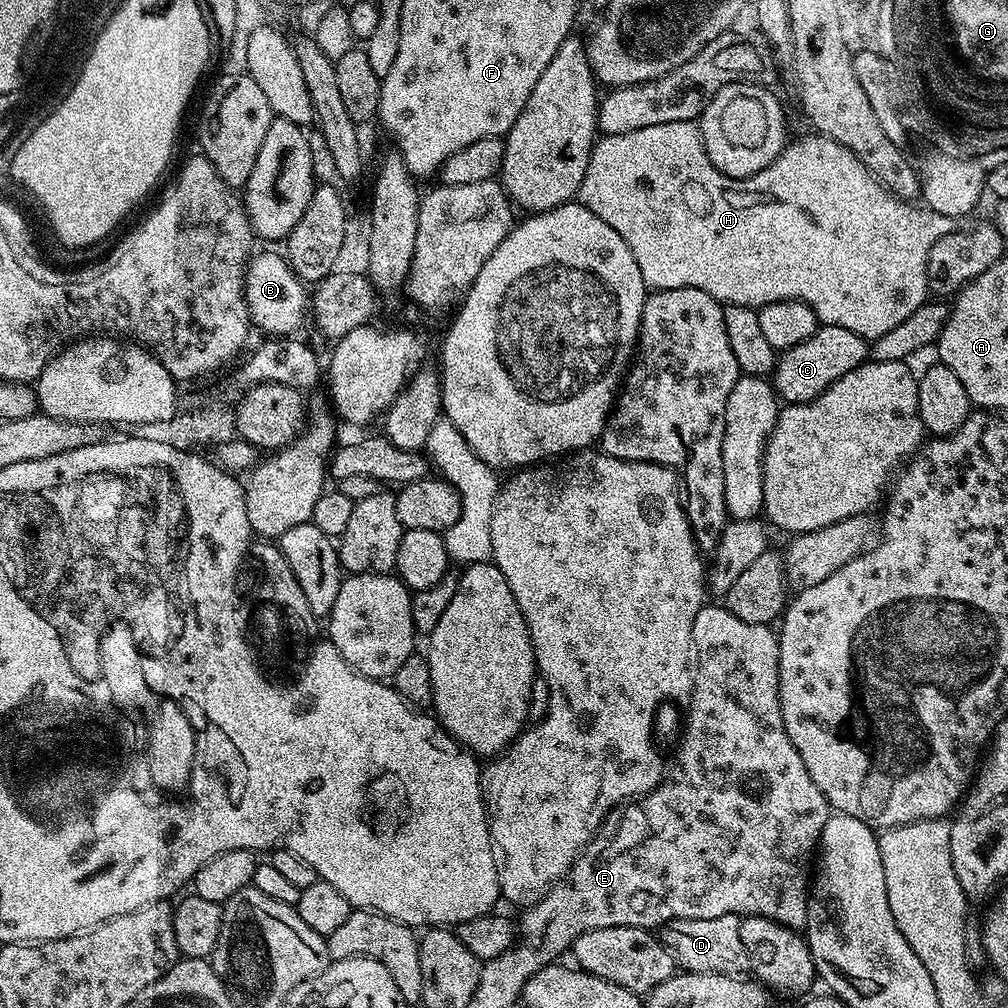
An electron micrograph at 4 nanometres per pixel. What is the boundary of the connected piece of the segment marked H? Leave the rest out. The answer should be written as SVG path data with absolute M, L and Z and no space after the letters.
M696 120L682 122L662 122L658 126L642 126L642 130L630 130L626 134L601 135L592 145L590 162L586 166L586 174L582 178L582 186L578 193L579 203L585 204L590 211L598 214L606 226L614 226L618 234L630 246L630 254L634 254L634 262L638 262L638 270L642 270L642 278L649 289L661 288L697 288L710 294L721 305L746 306L759 309L770 302L783 300L803 300L814 310L817 321L821 325L842 326L842 330L854 330L866 341L882 338L889 330L894 330L898 322L906 322L918 306L929 299L928 290L928 255L930 246L938 242L948 232L957 231L958 224L953 217L943 216L907 200L893 196L888 189L868 173L864 163L846 146L834 142L819 134L804 136L801 140L789 143L758 174L748 176L744 180L728 177L715 168L704 149L703 135Z

